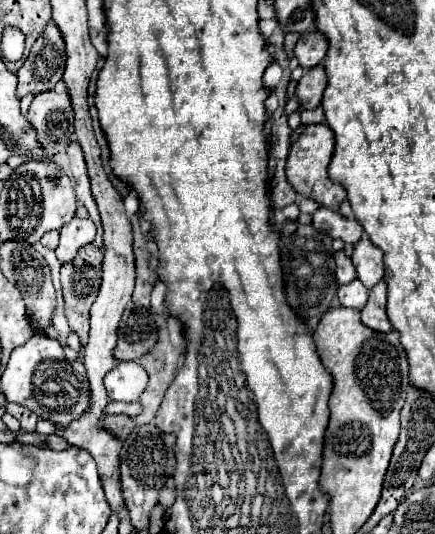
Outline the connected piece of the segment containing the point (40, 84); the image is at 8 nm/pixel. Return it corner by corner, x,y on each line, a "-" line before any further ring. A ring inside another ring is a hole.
50,22
44,34
36,40
22,68
16,72
18,76
16,96
24,98
26,94
36,96
54,90
54,86
60,82
64,74
64,64
66,52
62,44
62,34
58,32
58,26

